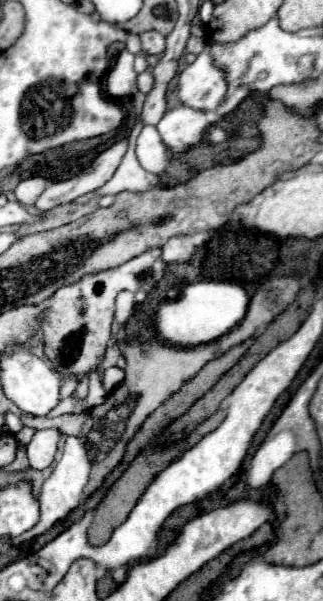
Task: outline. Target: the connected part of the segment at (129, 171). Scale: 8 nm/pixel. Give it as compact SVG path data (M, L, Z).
M137 91L137 93L133 95L133 105L135 105L135 115L137 115L137 119L135 119L135 127L131 129L131 135L129 135L129 149L127 149L127 153L125 153L119 169L115 171L113 179L109 179L105 185L101 185L99 189L95 189L93 193L81 195L81 199L77 199L75 203L87 203L87 201L91 201L91 199L97 197L97 195L117 195L117 193L121 193L121 191L147 191L147 189L159 185L157 175L145 171L145 169L141 167L137 155L135 155L135 141L137 141L137 135L139 135L141 129L143 129L143 123L141 123L141 119L139 119L143 101L145 101L145 93Z

